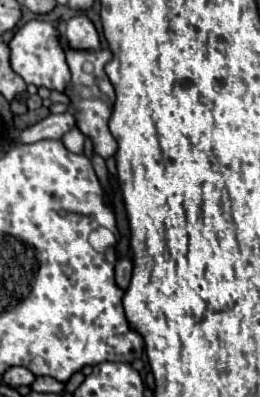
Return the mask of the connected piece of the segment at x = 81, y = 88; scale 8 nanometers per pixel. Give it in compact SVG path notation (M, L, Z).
M65 50L67 54L67 64L71 68L71 84L65 90L65 94L71 98L71 108L73 114L77 118L77 126L81 128L83 134L87 134L93 140L93 148L99 156L109 158L117 152L117 142L111 136L107 122L111 118L111 108L115 102L115 92L113 92L113 84L105 74L105 64L111 60L111 52L109 50L97 50L97 52L85 52L85 50Z

